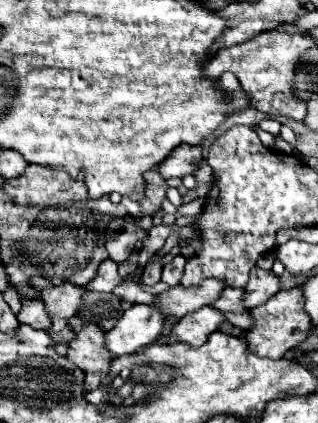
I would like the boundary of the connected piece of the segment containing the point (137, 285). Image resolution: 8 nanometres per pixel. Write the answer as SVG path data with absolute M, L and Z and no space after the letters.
M122 281L112 293L128 303L154 303L156 299L156 295L142 289L142 281Z

